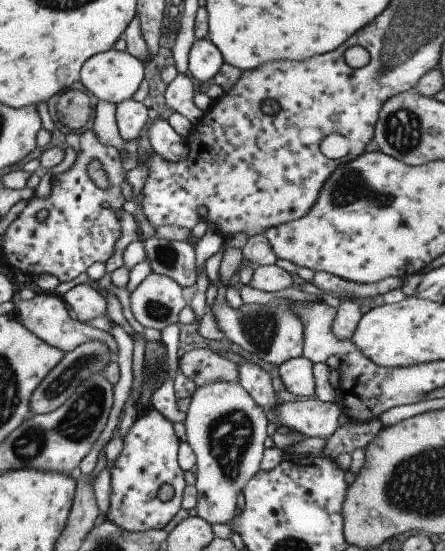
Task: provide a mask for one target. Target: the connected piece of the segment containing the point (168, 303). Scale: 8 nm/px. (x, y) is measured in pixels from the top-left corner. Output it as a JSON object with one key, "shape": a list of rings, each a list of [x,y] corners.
{"shape":[[[149,274],[129,294],[130,311],[144,328],[157,331],[178,324],[178,313],[185,306],[181,288],[169,277]]]}

